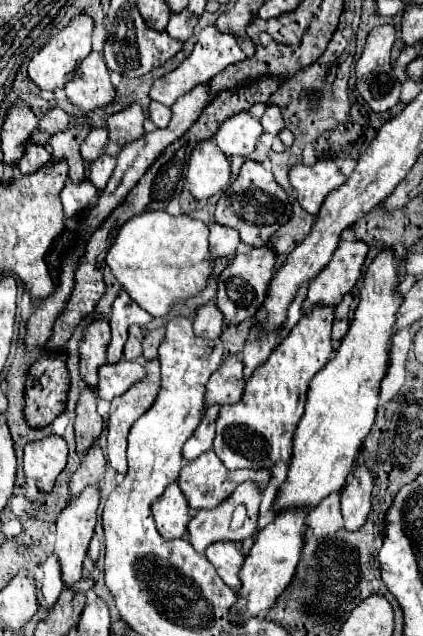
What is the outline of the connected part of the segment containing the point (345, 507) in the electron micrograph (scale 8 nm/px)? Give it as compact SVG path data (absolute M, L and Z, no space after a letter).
M355 465L347 485L341 493L341 511L347 531L359 531L371 511L371 489L373 479L365 465Z

